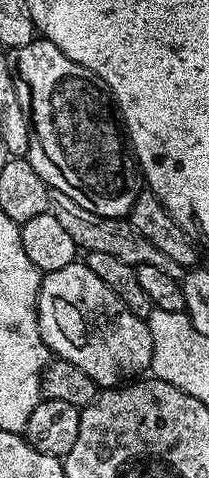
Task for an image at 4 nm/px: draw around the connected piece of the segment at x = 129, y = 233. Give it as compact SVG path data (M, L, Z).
M50 190L49 206L51 214L59 217L63 229L67 229L67 233L71 233L71 237L75 237L78 248L84 249L86 252L112 253L113 256L119 257L119 261L127 261L132 267L137 267L141 263L155 265L167 272L170 277L184 279L186 268L181 267L179 261L171 261L171 257L166 257L160 249L155 249L155 245L151 245L151 241L147 241L147 237L143 237L143 233L139 233L139 229L135 229L129 224L128 218L104 219L83 209L83 205L75 205L75 201L71 201L71 197L67 197L67 193L59 193L55 190Z

